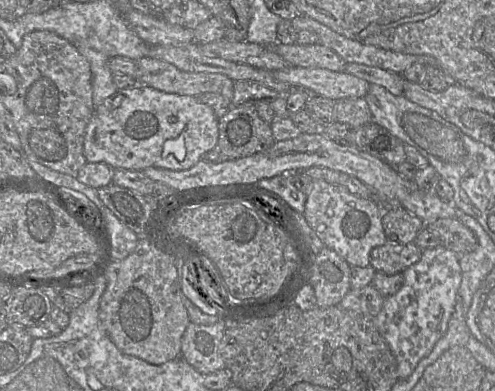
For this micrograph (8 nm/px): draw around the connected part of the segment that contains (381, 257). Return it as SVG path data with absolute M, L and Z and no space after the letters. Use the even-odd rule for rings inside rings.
M386 241L371 251L370 266L387 275L402 273L420 260L422 251L413 242L398 244Z

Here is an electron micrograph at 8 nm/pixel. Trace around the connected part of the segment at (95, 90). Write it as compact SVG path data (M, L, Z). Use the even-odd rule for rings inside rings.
M77 46L80 53L87 59L92 72L92 101L94 110L103 101L115 94L118 89L113 83L113 73L108 67L109 57L86 46Z

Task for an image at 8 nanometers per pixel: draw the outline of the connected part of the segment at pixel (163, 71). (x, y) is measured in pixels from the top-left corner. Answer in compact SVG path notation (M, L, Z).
M150 57L136 60L136 80L166 93L198 96L217 93L232 100L234 81L220 73L186 72L171 63Z

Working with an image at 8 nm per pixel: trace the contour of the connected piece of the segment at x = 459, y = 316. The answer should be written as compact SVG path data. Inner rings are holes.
M457 293L454 313L448 323L447 337L436 343L432 352L427 356L427 365L433 364L442 353L453 346L465 346L471 337L471 332L466 324L465 313L462 308L461 297Z

